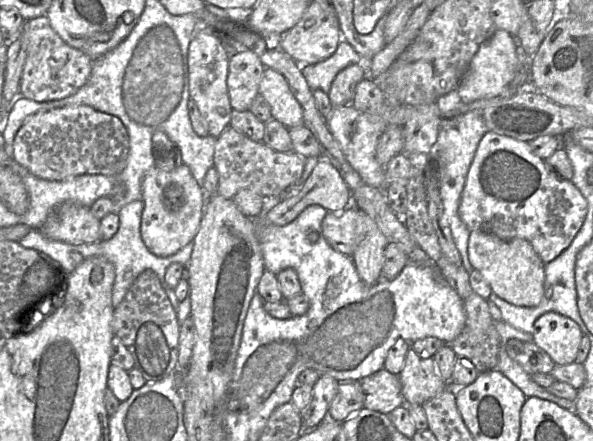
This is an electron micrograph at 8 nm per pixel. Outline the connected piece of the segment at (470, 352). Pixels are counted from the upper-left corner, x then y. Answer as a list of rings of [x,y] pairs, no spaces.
[[[472,292],[464,299],[465,326],[450,344],[459,358],[471,362],[479,373],[495,370],[501,337],[495,327],[487,299]]]

